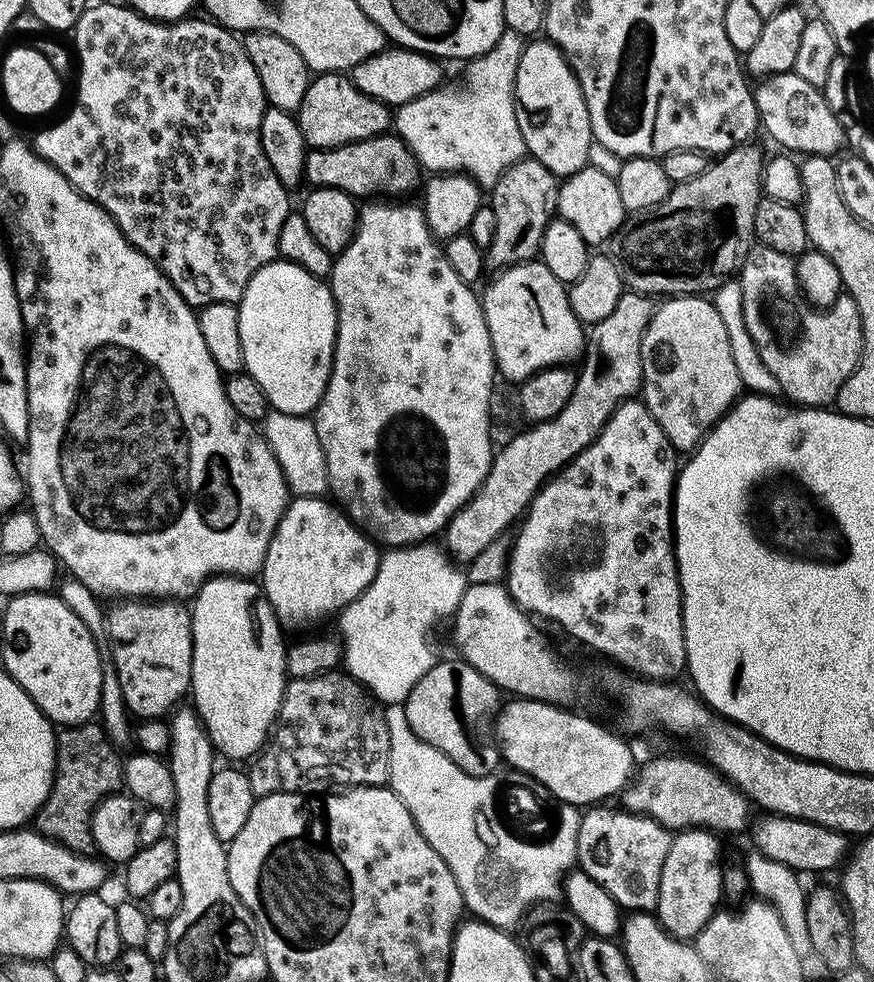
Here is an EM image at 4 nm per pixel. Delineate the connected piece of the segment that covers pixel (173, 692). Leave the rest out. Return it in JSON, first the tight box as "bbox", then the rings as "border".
{"bbox":[106,598,192,720],"border":[[[128,598],[113,604],[106,612],[108,637],[125,706],[140,720],[167,717],[190,692],[192,613],[172,598]]]}

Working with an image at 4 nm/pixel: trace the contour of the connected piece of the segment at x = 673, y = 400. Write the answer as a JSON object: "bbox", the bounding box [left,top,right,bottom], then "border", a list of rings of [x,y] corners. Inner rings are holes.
{"bbox":[642,295,742,454],"border":[[[703,295],[673,296],[663,302],[665,304],[661,308],[659,305],[653,311],[642,338],[642,399],[654,422],[662,426],[669,445],[677,453],[688,454],[740,399],[742,385],[738,378],[738,365],[734,363],[734,353],[730,350],[730,337],[726,335],[726,326],[718,315],[715,303]]]}

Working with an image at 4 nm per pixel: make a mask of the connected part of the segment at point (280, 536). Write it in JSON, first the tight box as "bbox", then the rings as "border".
{"bbox":[262,496,381,628],"border":[[[296,496],[289,499],[266,550],[262,587],[264,597],[270,602],[281,625],[304,628],[307,624],[316,624],[326,619],[331,612],[339,613],[365,592],[380,569],[381,553],[376,552],[377,545],[335,503],[327,504],[326,501],[318,496]]]}

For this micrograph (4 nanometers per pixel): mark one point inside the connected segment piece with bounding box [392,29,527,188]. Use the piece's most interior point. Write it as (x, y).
(473, 129)

